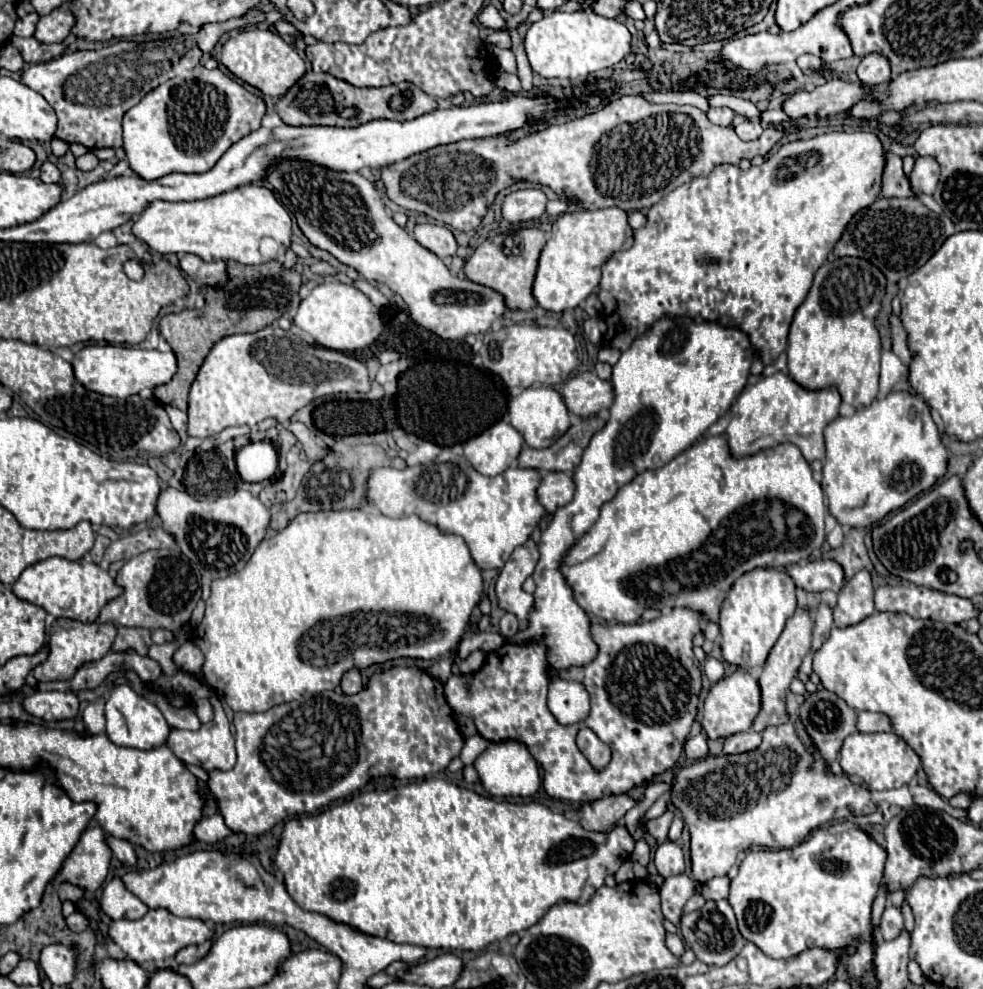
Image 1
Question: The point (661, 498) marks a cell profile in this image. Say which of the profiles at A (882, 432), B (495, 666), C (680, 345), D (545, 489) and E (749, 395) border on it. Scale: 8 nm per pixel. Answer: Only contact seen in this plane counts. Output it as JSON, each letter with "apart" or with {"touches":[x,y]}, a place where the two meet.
{"A":{"touches":[821,488]},"B":{"touches":[685,608]},"C":{"touches":[597,519]},"D":"apart","E":{"touches":[765,448]}}

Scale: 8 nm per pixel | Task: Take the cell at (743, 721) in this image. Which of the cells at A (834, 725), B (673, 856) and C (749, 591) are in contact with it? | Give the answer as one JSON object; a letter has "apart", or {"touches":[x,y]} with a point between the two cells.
{"A":"apart","B":"apart","C":{"touches":[745,669]}}

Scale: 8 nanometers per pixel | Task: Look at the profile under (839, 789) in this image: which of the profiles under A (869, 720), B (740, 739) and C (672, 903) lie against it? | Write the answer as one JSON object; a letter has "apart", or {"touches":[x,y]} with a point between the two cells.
{"A":"apart","B":{"touches":[745,751]},"C":{"touches":[694,879]}}

